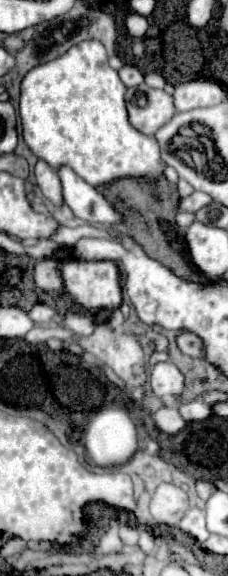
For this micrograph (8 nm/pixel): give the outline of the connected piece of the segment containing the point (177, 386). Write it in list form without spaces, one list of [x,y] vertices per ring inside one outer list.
[[[158,362],[150,370],[150,388],[158,398],[170,398],[184,388],[184,376],[172,362]]]

